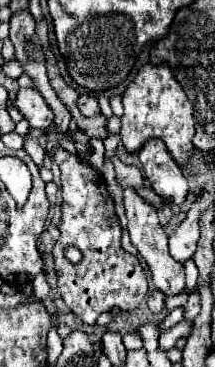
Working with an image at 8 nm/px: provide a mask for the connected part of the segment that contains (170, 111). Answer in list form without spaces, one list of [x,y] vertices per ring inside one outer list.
[[[143,65],[133,79],[133,83],[123,93],[123,107],[125,113],[121,117],[121,139],[127,151],[137,151],[147,139],[157,137],[163,139],[169,153],[175,157],[177,165],[189,171],[189,155],[193,149],[193,133],[195,133],[195,119],[193,119],[193,107],[187,101],[187,95],[183,93],[183,87],[175,81],[175,75],[167,65]]]

